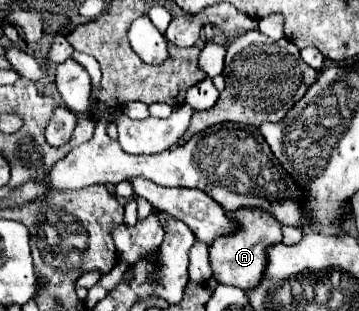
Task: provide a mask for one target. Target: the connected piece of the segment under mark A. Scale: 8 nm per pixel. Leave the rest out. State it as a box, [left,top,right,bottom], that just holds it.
[210,209,282,291]

